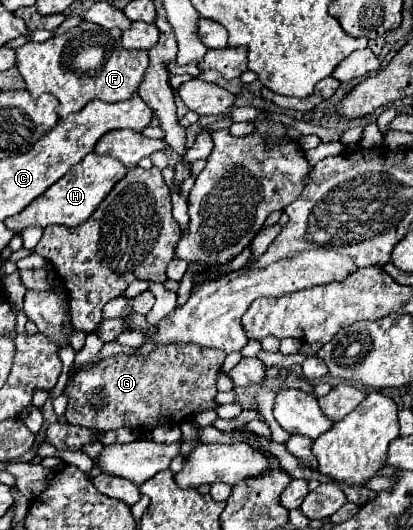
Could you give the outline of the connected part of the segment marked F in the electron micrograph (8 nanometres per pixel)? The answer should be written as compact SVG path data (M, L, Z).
M80 22L76 28L46 42L28 42L16 48L16 68L32 96L48 92L58 98L60 118L80 112L94 98L104 102L128 100L144 76L148 54L142 50L126 50L120 36L122 32L118 28L108 30L92 22Z

